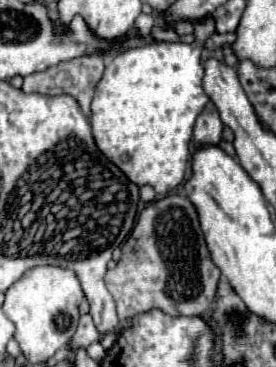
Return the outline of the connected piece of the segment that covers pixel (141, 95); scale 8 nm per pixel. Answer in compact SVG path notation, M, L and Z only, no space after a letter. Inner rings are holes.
M158 42L144 44L138 48L130 48L126 52L116 54L106 60L106 70L102 80L96 86L96 96L92 100L92 136L96 146L114 162L130 182L136 186L152 186L158 196L166 196L180 182L184 182L188 160L190 160L190 144L192 144L192 128L210 100L202 88L204 68L200 62L202 54L200 42L182 44L182 42Z

